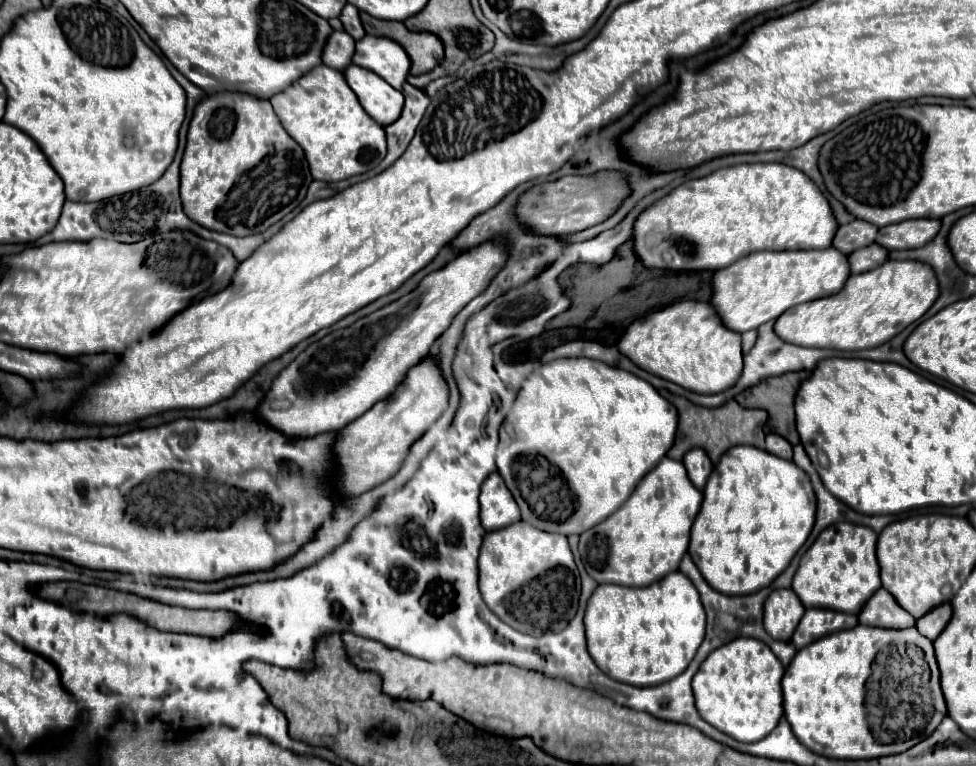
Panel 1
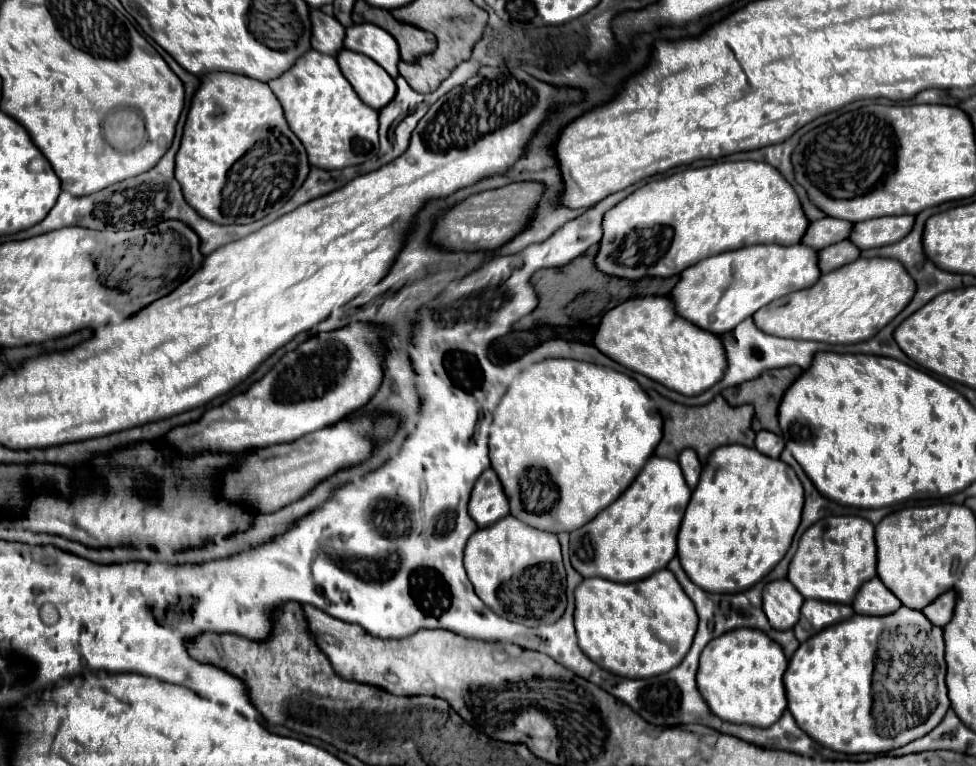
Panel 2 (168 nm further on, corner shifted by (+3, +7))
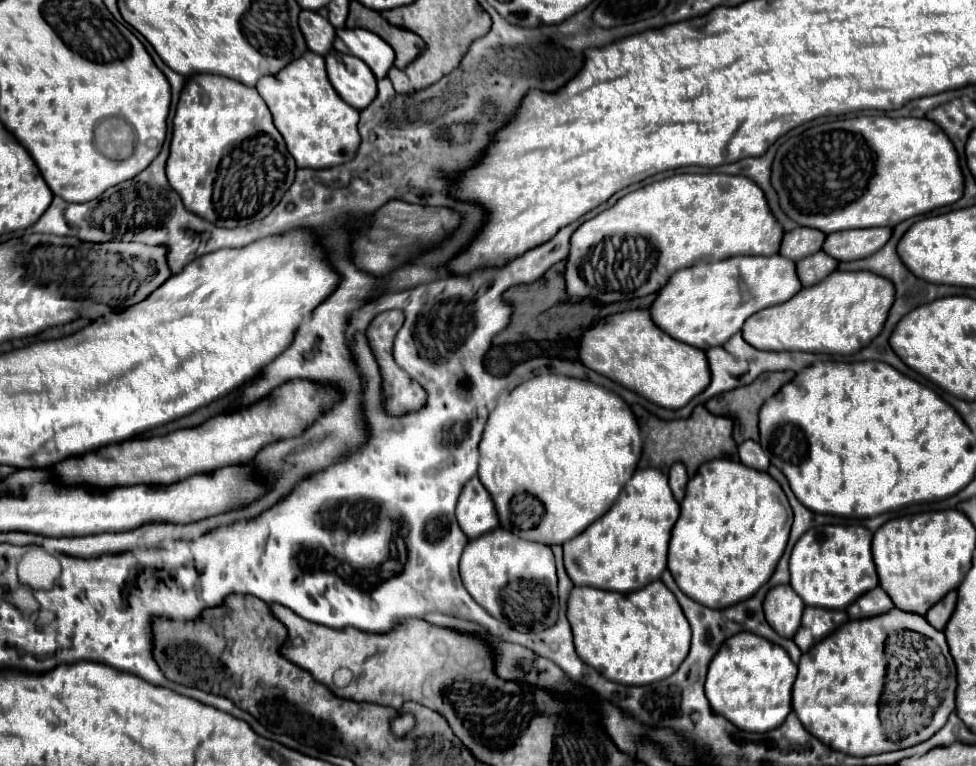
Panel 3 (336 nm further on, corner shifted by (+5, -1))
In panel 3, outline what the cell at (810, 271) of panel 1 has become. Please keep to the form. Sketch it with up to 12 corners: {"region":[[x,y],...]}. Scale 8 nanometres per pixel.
{"region":[[781,255],[677,271],[651,305],[705,351],[803,285]]}

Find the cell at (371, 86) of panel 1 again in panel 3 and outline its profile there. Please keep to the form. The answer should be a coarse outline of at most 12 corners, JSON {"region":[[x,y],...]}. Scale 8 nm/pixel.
{"region":[[331,49],[331,85],[361,111],[377,97],[377,79],[361,59]]}

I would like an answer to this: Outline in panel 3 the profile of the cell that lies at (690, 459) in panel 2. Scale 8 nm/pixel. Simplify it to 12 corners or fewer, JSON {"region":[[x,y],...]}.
{"region":[[675,463],[669,471],[669,485],[675,499],[685,497],[689,481],[683,463]]}

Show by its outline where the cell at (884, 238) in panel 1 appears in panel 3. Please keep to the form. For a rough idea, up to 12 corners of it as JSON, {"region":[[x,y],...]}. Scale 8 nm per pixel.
{"region":[[889,227],[831,233],[823,251],[855,261],[879,251]]}

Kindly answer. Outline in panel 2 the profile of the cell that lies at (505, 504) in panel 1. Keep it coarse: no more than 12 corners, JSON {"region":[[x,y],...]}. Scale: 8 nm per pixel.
{"region":[[495,471],[473,485],[467,509],[477,527],[509,515]]}

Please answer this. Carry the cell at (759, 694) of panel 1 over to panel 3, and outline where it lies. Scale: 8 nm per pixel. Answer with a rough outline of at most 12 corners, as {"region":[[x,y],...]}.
{"region":[[749,631],[709,663],[705,695],[735,727],[791,713],[797,665]]}

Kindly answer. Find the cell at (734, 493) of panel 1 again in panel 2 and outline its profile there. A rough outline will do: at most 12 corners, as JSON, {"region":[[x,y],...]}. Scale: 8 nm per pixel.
{"region":[[717,447],[677,535],[687,577],[741,593],[787,553],[803,487]]}

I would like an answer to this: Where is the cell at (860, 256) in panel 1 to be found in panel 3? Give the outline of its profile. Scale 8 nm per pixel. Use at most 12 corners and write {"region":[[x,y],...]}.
{"region":[[819,251],[797,261],[803,287],[825,279],[839,265]]}

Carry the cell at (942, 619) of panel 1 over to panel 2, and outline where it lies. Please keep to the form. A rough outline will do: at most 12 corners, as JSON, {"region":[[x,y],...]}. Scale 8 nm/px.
{"region":[[947,591],[923,613],[945,627],[955,609],[955,591]]}

